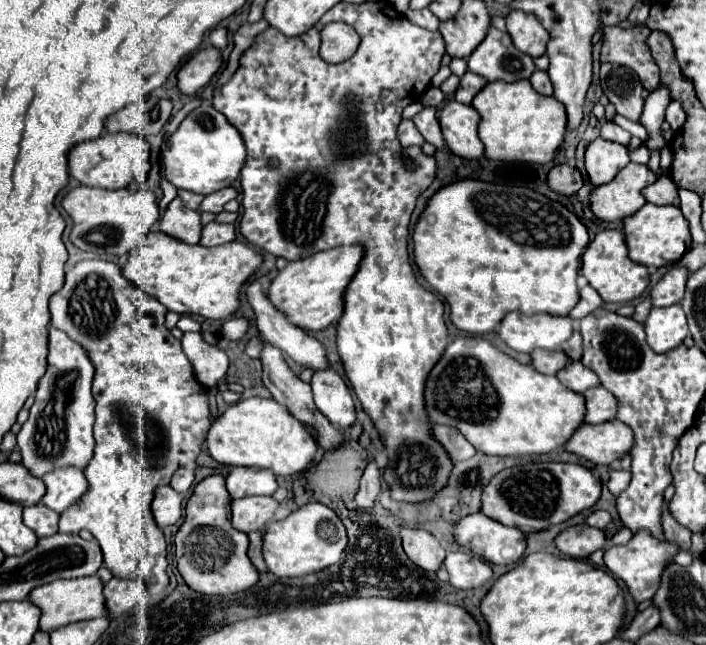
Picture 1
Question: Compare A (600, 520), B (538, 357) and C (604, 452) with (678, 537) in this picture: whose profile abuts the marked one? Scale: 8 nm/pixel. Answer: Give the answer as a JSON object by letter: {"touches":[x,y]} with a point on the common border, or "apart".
{"A":"apart","B":"apart","C":"apart"}

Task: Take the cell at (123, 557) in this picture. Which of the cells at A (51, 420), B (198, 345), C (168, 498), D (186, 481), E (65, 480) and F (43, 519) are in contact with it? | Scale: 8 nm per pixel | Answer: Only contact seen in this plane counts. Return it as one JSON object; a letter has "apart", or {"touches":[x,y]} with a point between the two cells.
{"A":{"touches":[90,388]},"B":{"touches":[192,367]},"C":{"touches":[152,510]},"D":{"touches":[177,469]},"E":{"touches":[83,493]},"F":{"touches":[58,522]}}

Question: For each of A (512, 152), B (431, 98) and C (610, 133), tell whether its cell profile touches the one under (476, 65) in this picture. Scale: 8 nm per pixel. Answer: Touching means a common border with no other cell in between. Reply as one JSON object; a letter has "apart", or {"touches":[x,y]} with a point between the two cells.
{"A":{"touches":[508,81]},"B":"apart","C":"apart"}

